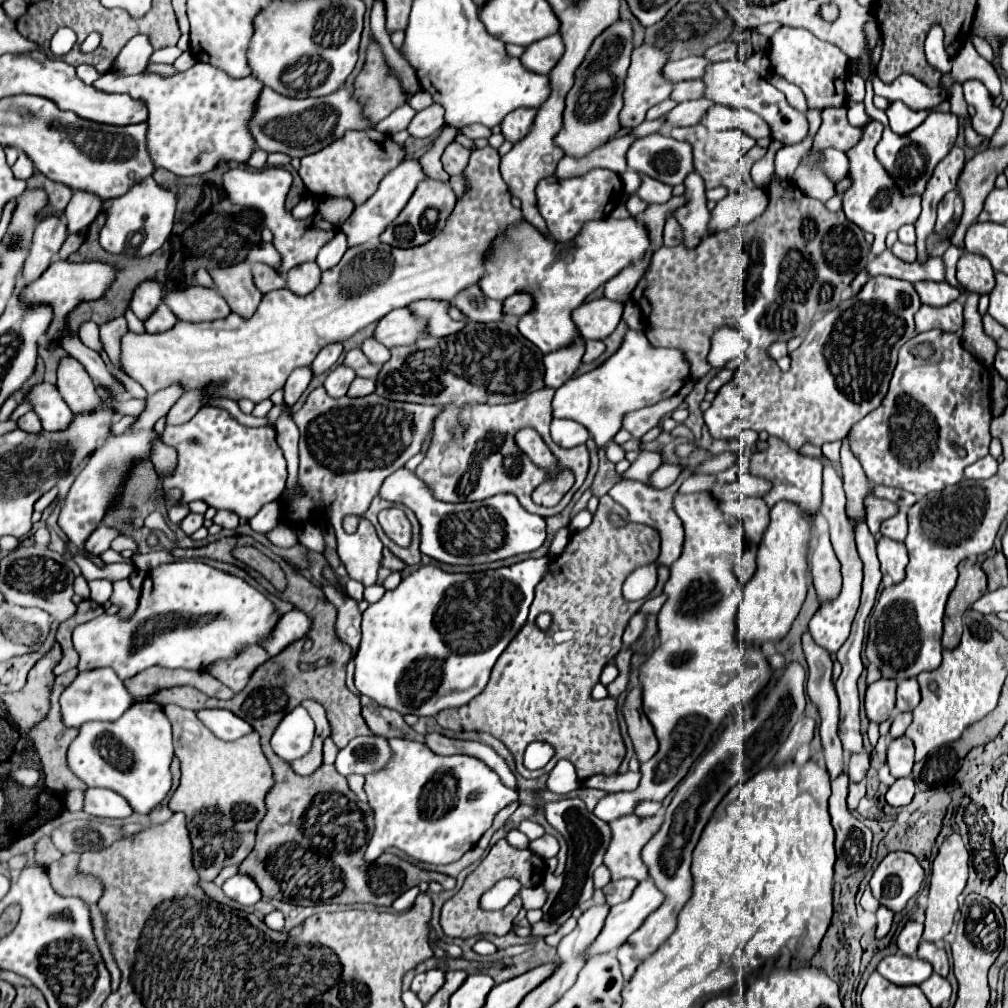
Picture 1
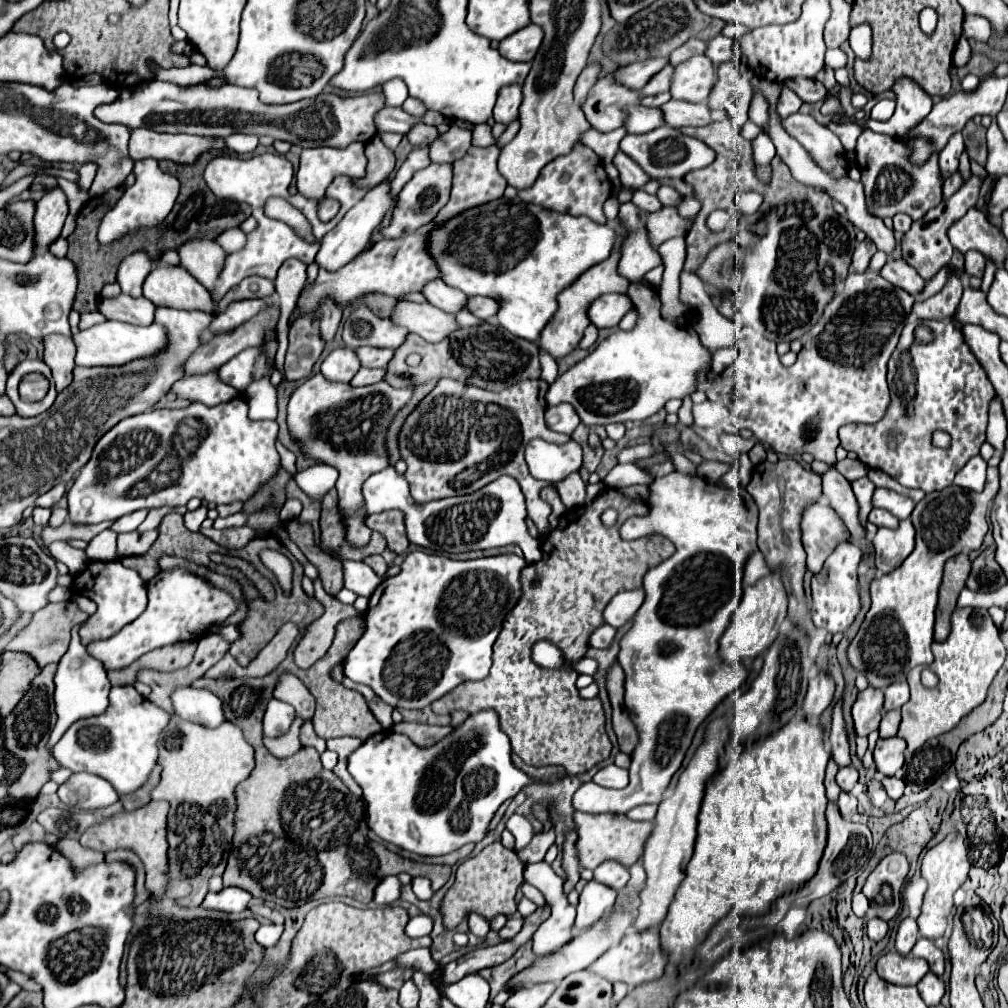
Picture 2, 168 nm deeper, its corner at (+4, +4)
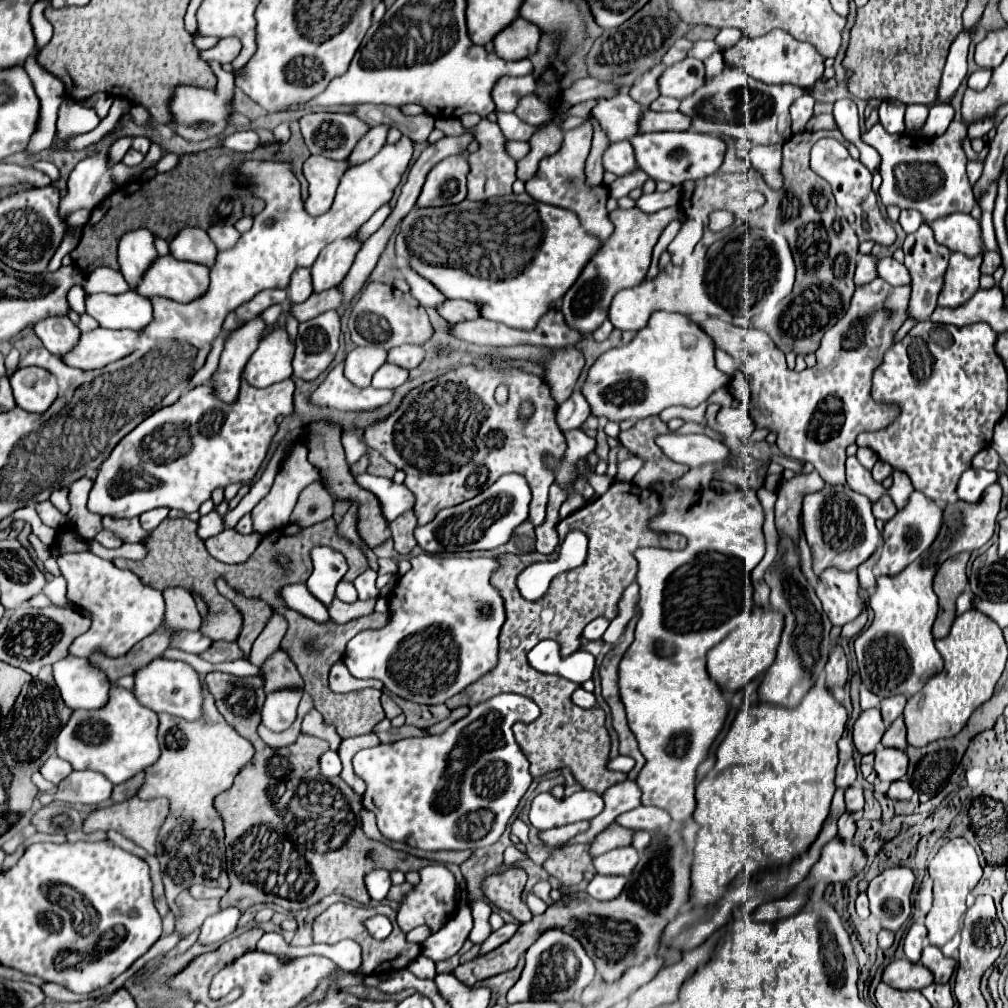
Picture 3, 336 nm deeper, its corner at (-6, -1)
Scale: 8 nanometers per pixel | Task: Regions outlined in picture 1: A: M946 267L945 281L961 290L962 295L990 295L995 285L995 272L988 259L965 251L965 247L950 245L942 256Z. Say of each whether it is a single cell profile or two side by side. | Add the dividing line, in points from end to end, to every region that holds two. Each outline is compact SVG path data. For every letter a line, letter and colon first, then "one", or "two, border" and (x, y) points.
A: two, border (965, 251), (957, 260), (955, 277), (958, 284), (967, 292)

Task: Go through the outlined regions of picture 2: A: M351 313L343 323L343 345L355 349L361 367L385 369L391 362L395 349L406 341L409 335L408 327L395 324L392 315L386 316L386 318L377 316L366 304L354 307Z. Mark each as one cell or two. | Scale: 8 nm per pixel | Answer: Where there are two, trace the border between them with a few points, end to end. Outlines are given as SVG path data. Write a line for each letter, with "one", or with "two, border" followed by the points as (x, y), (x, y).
A: two, border (355, 349), (362, 345), (392, 347), (394, 349)

